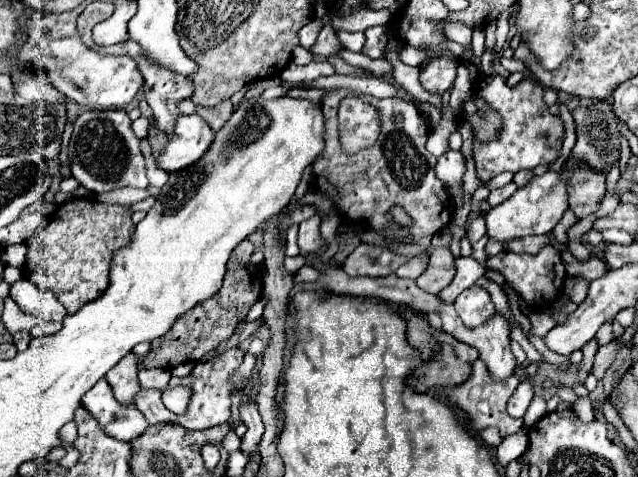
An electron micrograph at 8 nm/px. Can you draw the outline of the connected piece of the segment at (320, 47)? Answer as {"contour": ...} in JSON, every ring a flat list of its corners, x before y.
{"contour":[[328,24,326,28,322,28,322,30,320,30,320,36,318,36,316,44,310,48,310,54,314,54,314,56,318,56,318,54,330,56,330,54,336,54,340,46,342,46,342,44,338,42,334,28]]}

